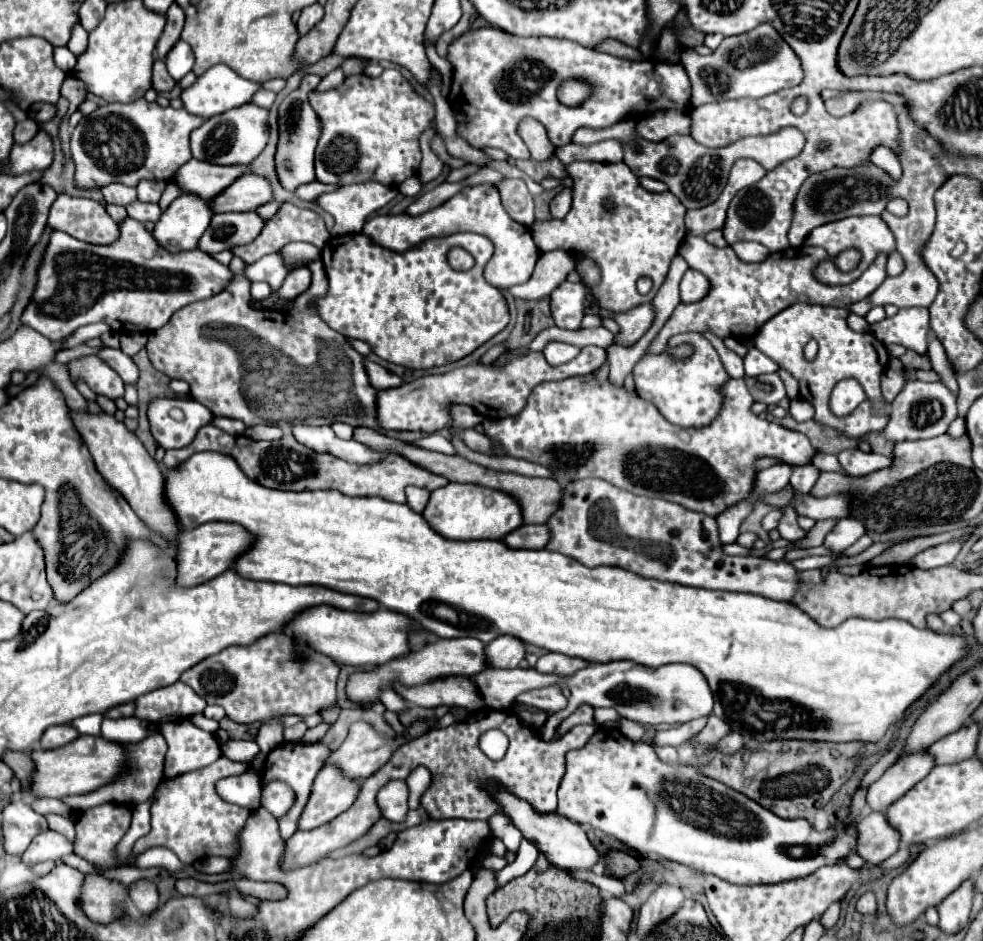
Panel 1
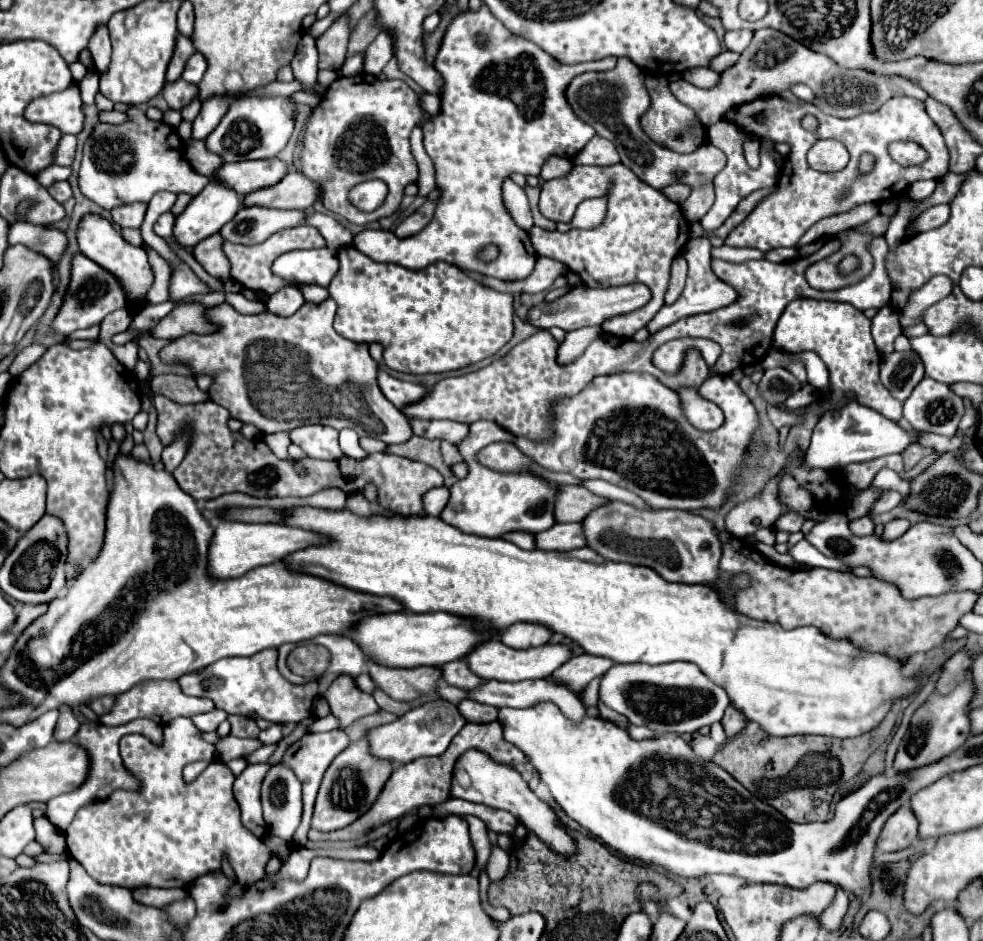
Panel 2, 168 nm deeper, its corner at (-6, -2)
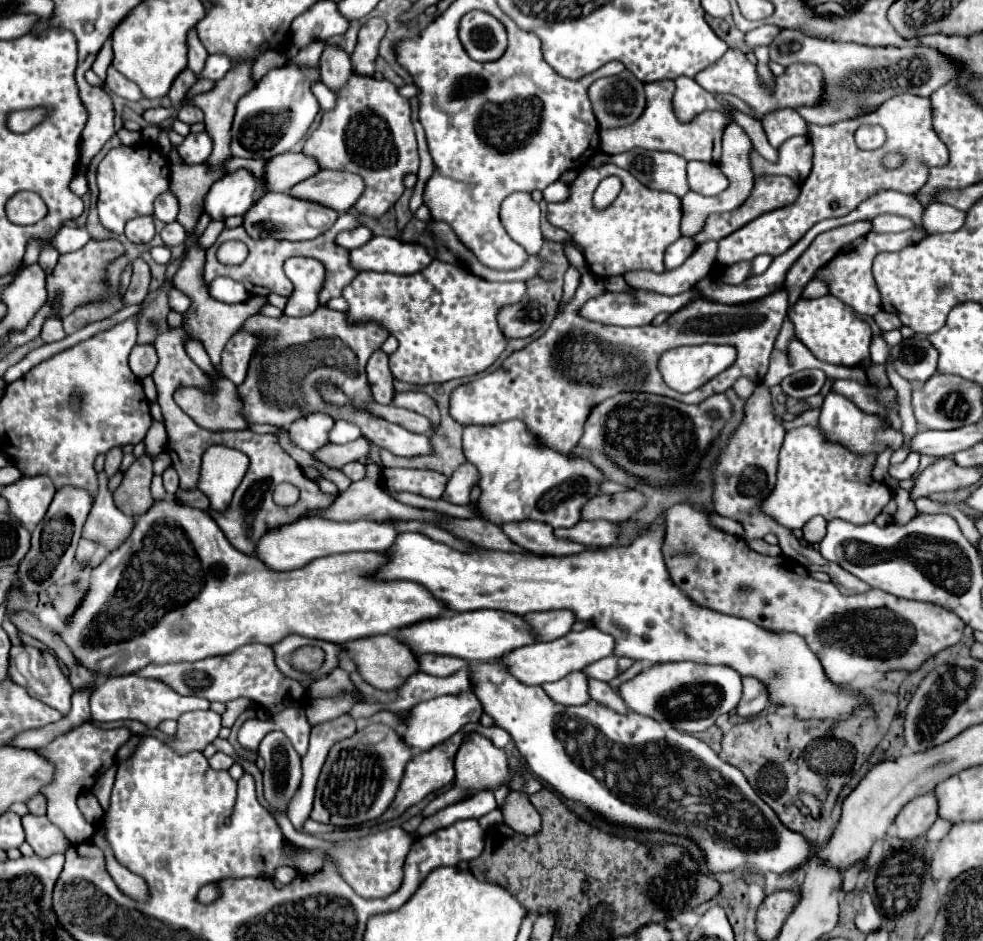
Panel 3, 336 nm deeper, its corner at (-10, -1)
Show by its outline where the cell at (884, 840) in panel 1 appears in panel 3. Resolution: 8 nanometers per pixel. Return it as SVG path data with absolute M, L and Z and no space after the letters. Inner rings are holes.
M927 793L921 797L915 797L911 803L907 803L897 819L895 819L895 827L897 827L897 837L903 841L913 841L921 835L925 835L929 831L929 827L935 823L937 819L937 803L935 803L935 795Z

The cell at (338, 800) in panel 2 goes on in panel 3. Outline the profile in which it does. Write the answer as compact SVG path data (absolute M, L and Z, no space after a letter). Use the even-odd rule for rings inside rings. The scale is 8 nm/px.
M369 725L351 739L339 741L319 775L311 819L341 829L377 821L391 805L411 755L413 751L399 743L399 733L385 725Z

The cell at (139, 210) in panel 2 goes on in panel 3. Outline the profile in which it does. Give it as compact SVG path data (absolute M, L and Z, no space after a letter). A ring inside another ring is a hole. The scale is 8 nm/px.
M141 215L137 219L127 221L125 225L125 235L133 243L149 243L155 235L155 225L151 215Z

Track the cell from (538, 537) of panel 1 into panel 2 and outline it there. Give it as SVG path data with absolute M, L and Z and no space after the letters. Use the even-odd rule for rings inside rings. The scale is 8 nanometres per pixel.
M555 524L553 528L537 534L537 548L541 550L573 550L585 544L581 524Z

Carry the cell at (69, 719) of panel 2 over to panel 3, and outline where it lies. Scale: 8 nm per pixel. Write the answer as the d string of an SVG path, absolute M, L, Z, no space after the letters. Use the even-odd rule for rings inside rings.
M13 647L11 653L13 655L9 655L9 665L21 665L21 661L25 661L23 673L27 673L21 675L21 671L15 671L11 675L13 681L23 683L33 697L55 707L61 711L61 715L67 715L71 709L73 687L69 679L59 671L57 659L53 655L43 655L33 647Z

